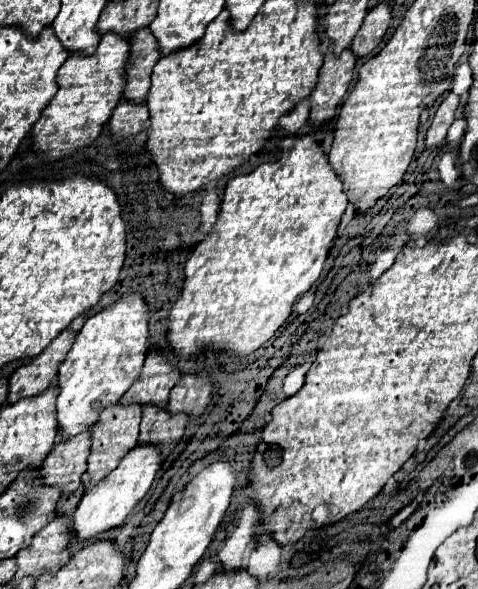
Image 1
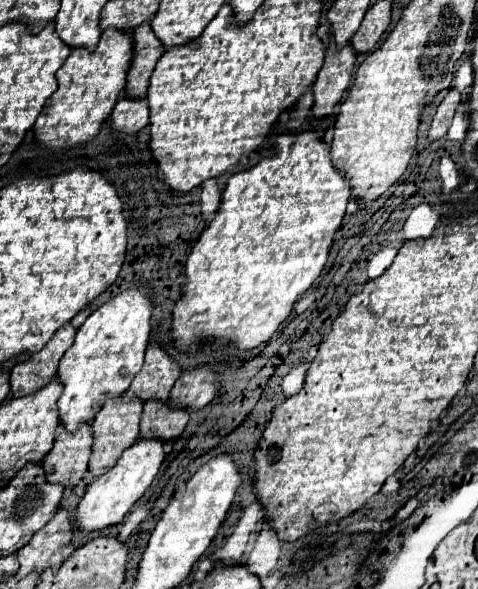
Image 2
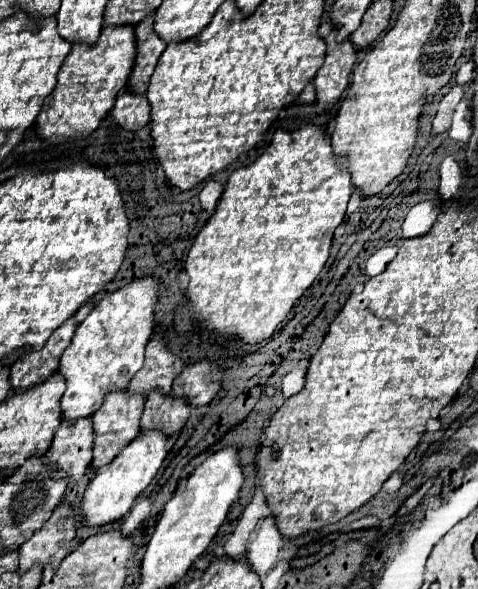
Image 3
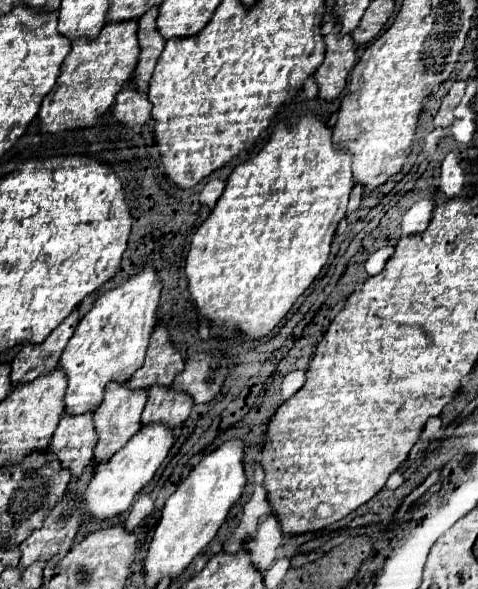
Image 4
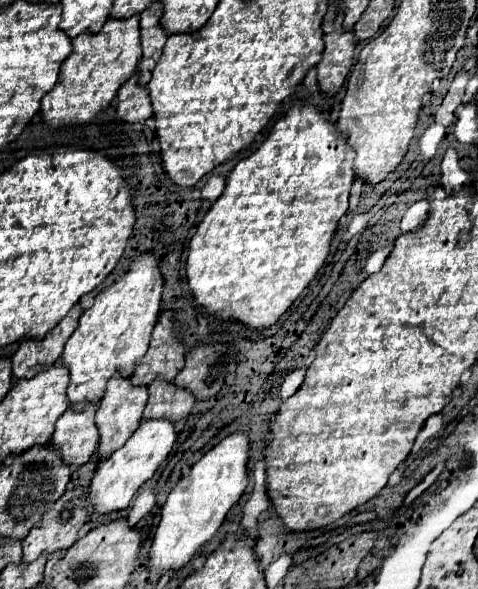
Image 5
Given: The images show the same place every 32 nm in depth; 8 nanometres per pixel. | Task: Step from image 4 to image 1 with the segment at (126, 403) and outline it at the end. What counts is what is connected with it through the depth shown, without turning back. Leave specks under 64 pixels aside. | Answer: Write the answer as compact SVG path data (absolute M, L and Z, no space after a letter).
M122 402L108 404L100 412L98 422L92 426L92 454L88 458L88 478L86 478L88 486L96 484L112 468L116 468L116 464L120 462L124 452L128 452L130 448L134 448L138 444L140 416L142 416L142 406L140 404L122 404Z

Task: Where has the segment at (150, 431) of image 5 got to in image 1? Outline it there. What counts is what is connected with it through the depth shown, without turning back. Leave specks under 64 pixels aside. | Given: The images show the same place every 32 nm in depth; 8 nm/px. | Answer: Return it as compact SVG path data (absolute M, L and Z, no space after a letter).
M136 444L130 452L126 452L118 468L114 468L108 476L104 476L100 482L96 482L86 490L84 498L80 500L74 512L74 532L80 538L92 538L104 530L124 524L126 516L132 514L132 508L150 490L154 476L160 468L160 462L162 462L162 450L156 444Z

